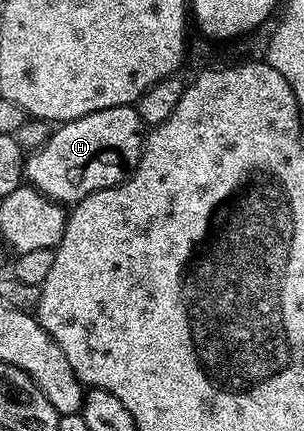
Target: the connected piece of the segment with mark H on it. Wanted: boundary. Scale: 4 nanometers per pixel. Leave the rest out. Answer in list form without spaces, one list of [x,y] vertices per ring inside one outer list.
[[[132,105],[102,109],[98,113],[78,117],[69,123],[59,124],[53,130],[49,140],[27,156],[24,165],[25,180],[56,203],[75,205],[90,193],[107,187],[117,187],[119,183],[123,183],[140,164],[140,157],[144,154],[145,138],[146,125],[140,119],[140,114],[136,111],[135,106]]]

